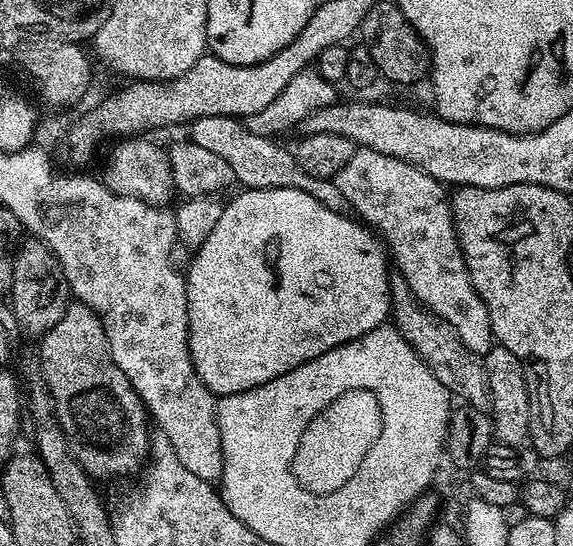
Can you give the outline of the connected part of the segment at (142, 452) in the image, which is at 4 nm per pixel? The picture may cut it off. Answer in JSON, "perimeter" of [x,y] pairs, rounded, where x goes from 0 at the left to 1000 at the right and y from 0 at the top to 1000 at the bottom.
{"perimeter":[[[122,555],[110,582],[103,582],[103,590],[96,590],[96,597],[89,597],[89,604],[70,617],[68,650],[72,683],[79,687],[79,703],[99,753],[99,771],[110,795],[117,795],[117,810],[138,853],[145,853],[148,866],[169,883],[190,879],[195,872],[218,872],[223,864],[244,866],[260,833],[264,777],[257,767],[253,742],[236,722],[215,678],[208,678],[194,656],[176,584],[152,559]]]}

